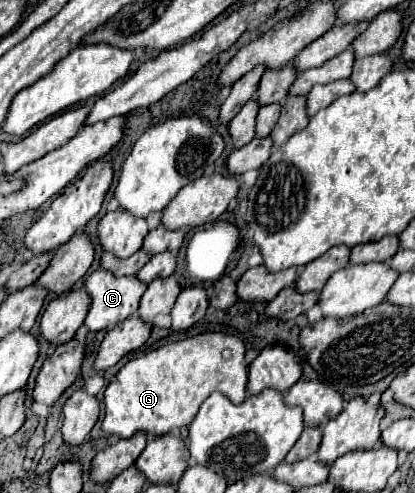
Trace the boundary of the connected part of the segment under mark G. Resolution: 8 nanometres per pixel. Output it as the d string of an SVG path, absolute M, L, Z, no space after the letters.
M206 331L128 361L104 391L106 417L102 431L124 439L136 431L146 431L152 437L164 435L174 427L190 425L198 407L212 391L222 391L234 403L242 403L248 383L248 363L244 355L246 347L240 337Z

